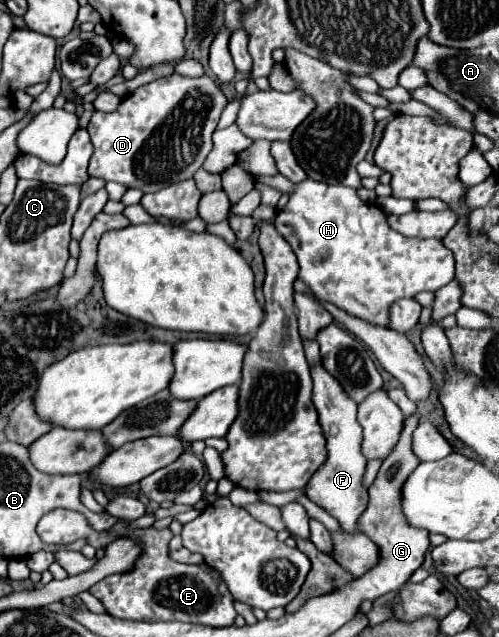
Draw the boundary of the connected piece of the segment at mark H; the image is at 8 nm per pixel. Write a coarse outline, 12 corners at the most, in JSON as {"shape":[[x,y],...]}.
{"shape":[[345,185],[291,193],[277,231],[323,301],[389,325],[453,279],[439,239],[405,237]]}

